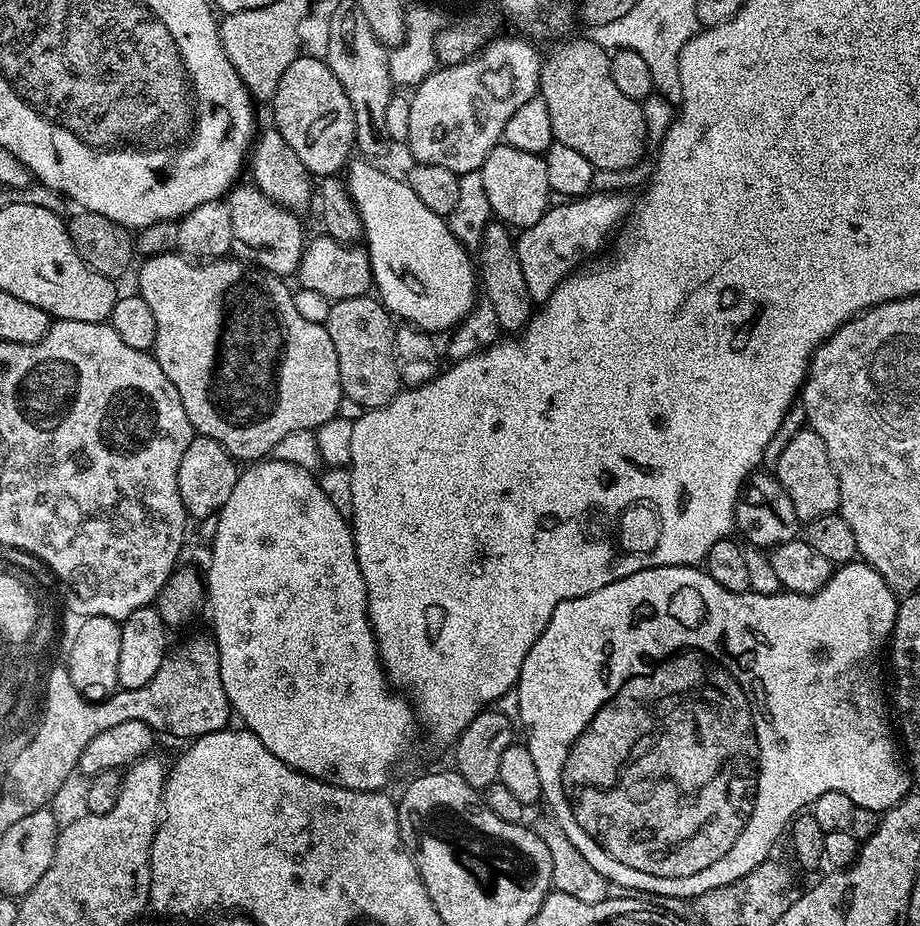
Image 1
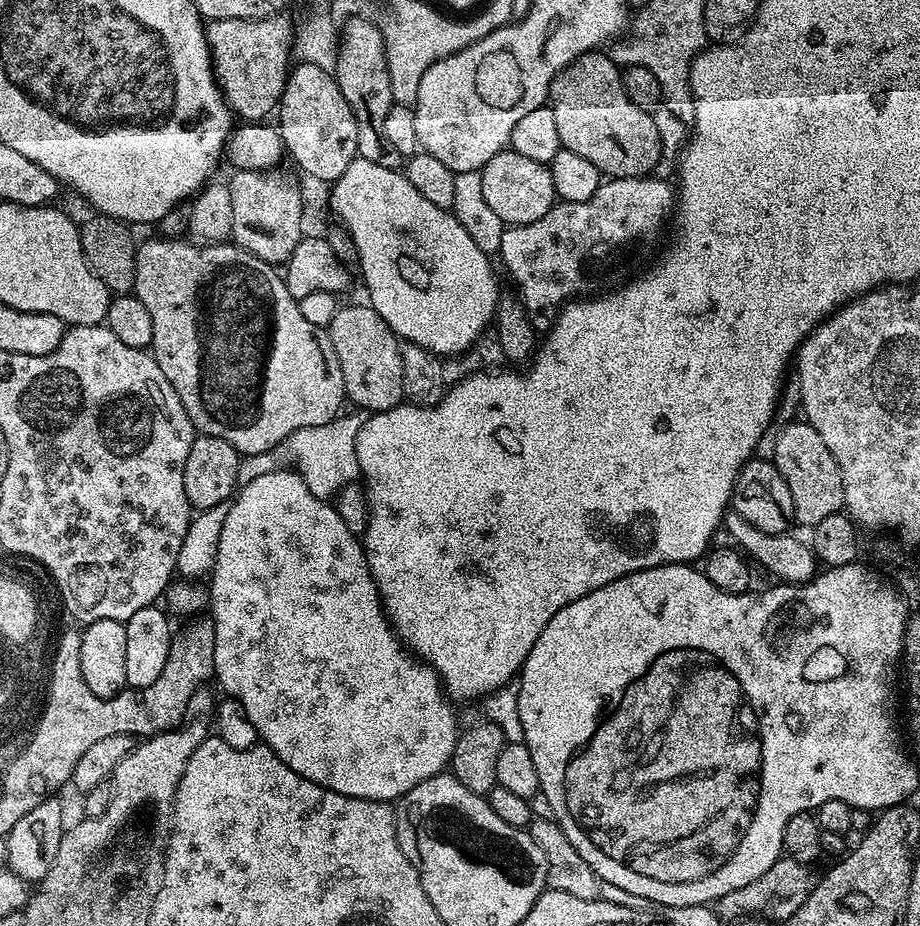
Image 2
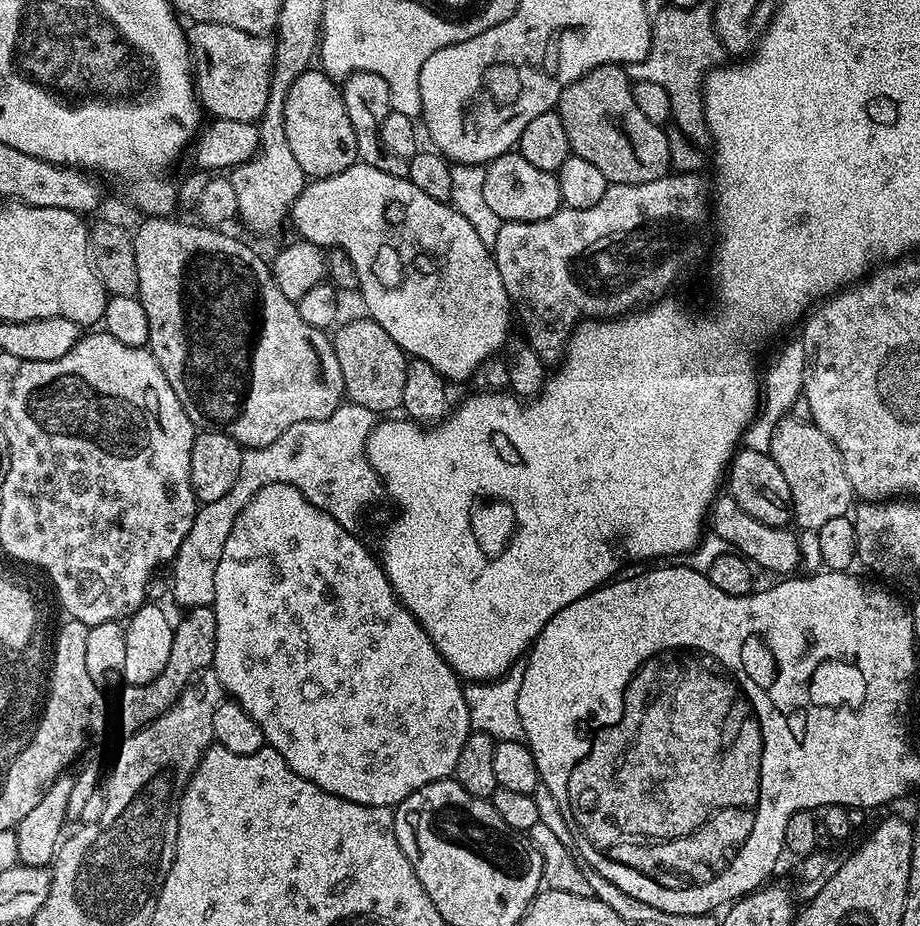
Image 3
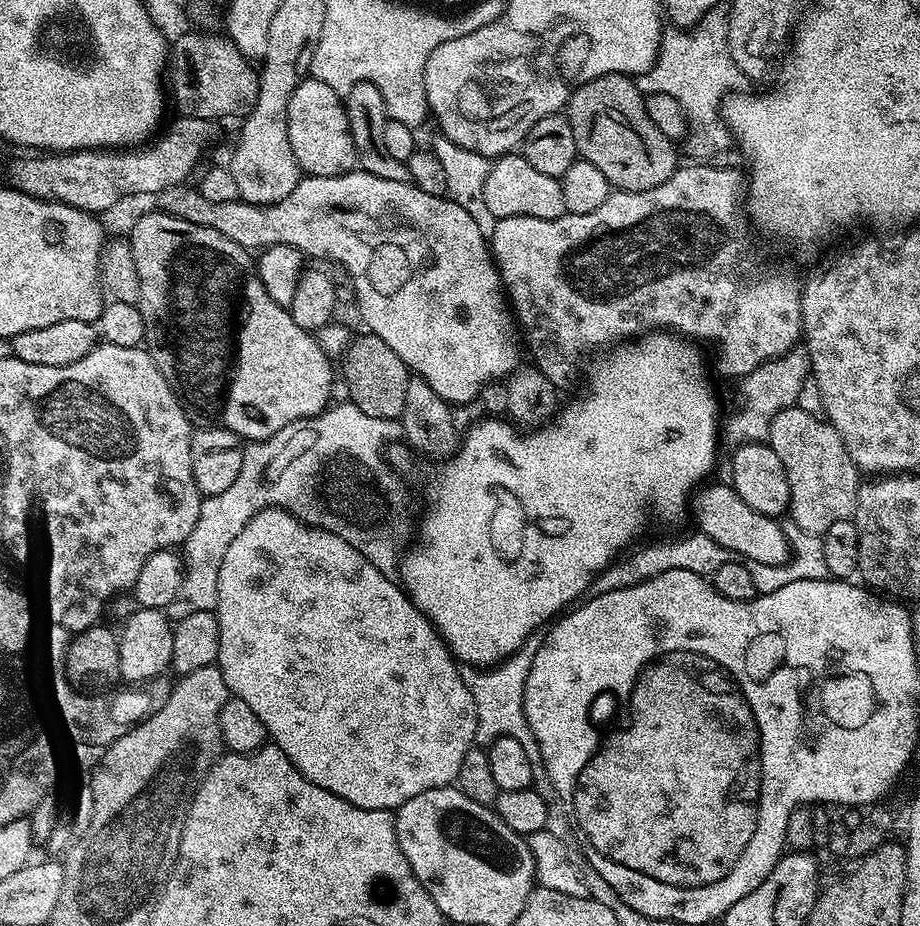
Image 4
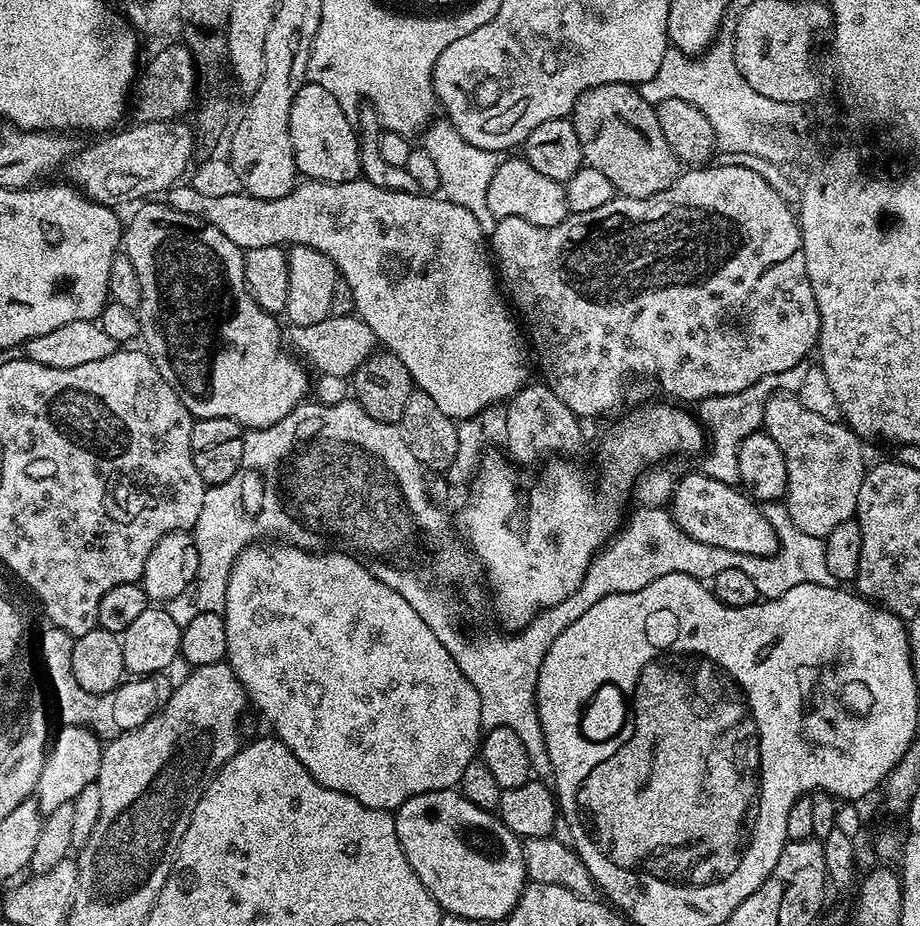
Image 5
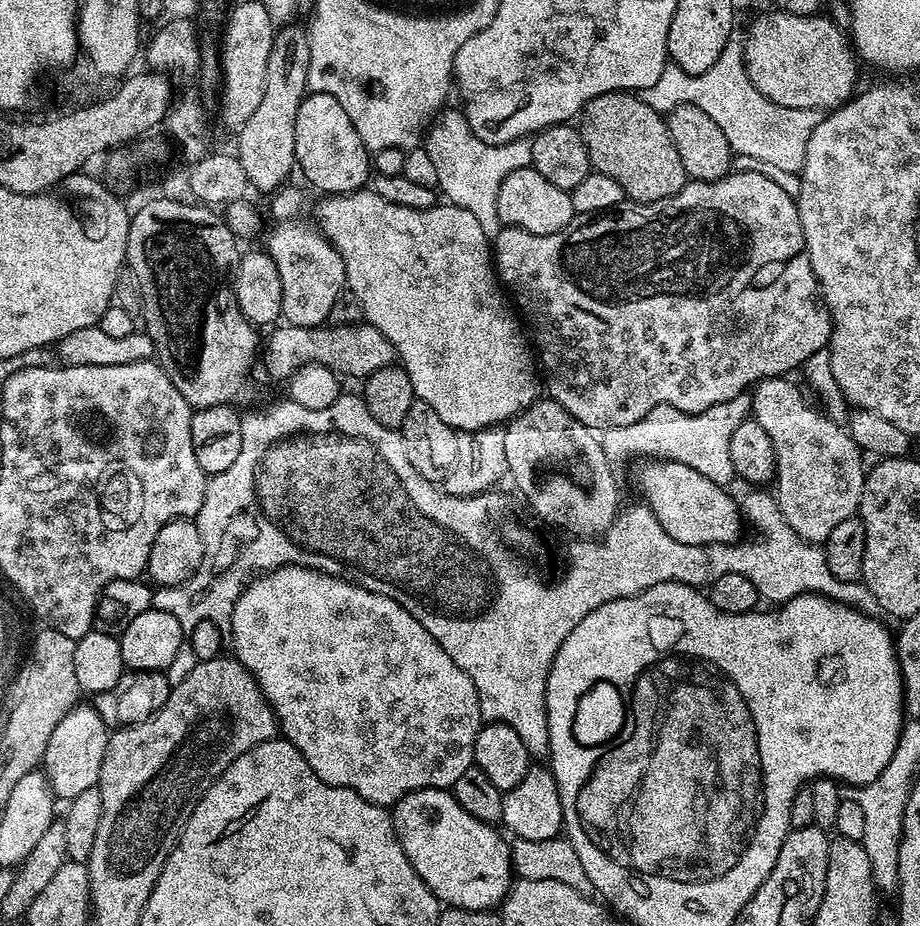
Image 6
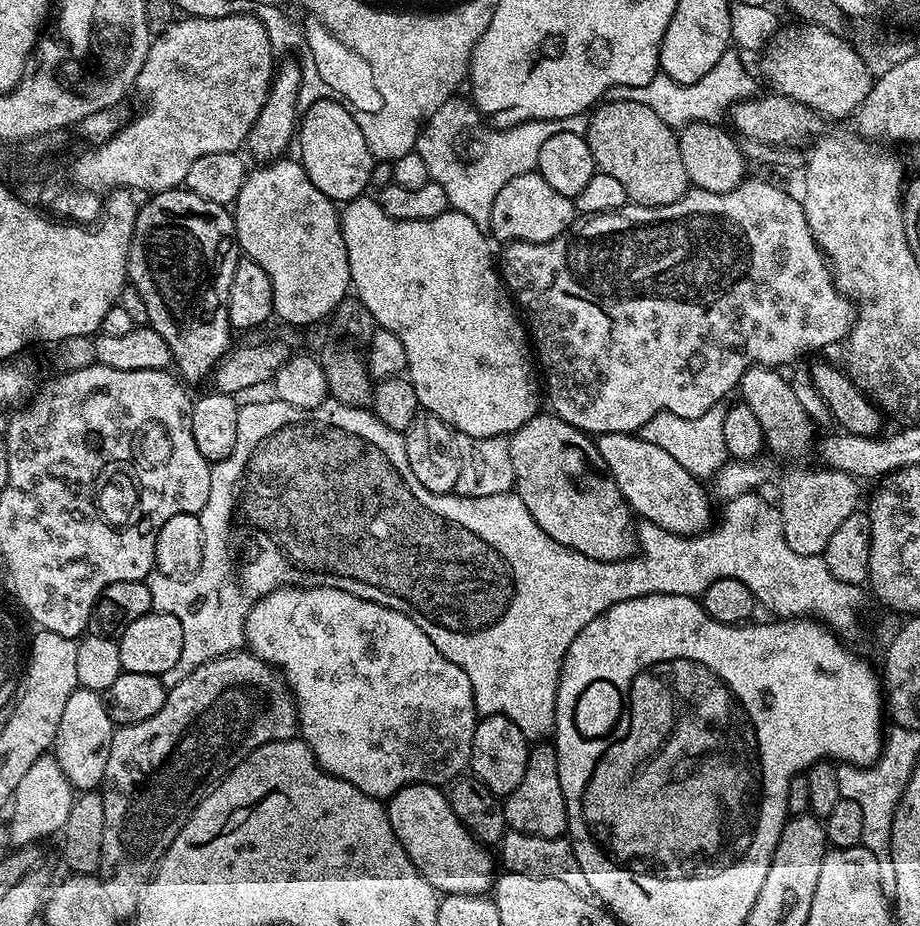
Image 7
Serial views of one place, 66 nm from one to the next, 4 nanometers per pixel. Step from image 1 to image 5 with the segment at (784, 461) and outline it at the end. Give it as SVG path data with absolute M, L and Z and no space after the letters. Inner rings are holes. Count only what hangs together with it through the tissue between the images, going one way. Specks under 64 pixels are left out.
M792 394L771 396L764 407L762 428L770 438L774 438L774 442L778 442L778 450L782 450L782 458L786 462L786 503L794 526L798 526L798 530L806 530L806 534L823 538L830 534L830 530L834 530L834 526L855 517L858 490L862 490L862 478L866 471L864 448L860 445L863 444L861 437L847 424L839 419L827 420L822 413L807 408L802 401L796 399L800 398Z

